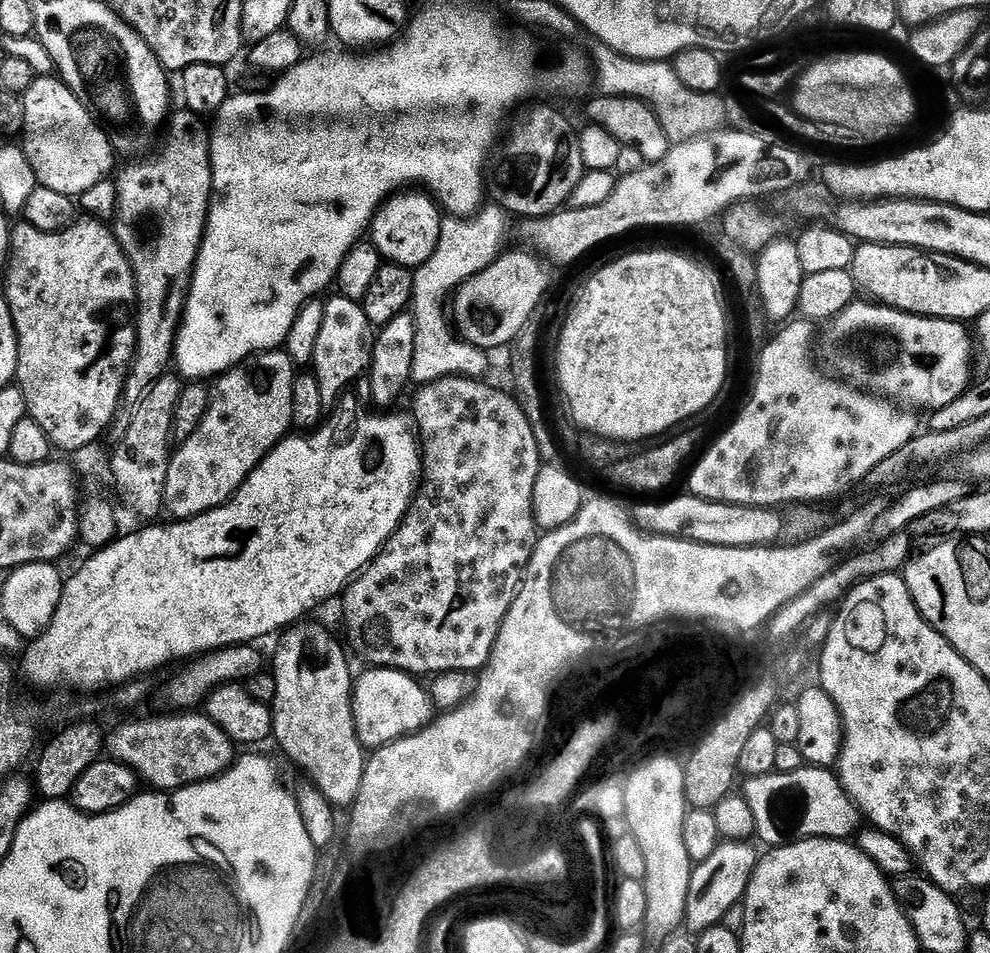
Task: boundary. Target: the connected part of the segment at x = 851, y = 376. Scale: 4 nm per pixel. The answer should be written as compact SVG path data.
M863 299L827 321L828 329L815 337L814 363L825 376L901 409L925 408L928 414L950 406L970 387L974 340L961 321L934 320L900 309L888 312L885 305Z

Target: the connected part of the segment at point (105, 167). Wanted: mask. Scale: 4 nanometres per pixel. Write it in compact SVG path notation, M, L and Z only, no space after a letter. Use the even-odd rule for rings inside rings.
M37 75L34 86L22 94L26 106L24 126L28 136L27 155L39 183L50 190L58 190L58 194L79 198L90 186L109 179L114 140L109 133L108 136L104 133L105 125L97 119L93 109L71 91L75 92L55 75Z

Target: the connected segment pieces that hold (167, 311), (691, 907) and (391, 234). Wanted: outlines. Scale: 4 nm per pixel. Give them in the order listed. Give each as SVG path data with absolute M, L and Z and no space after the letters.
M179 111L167 117L168 133L164 141L163 136L159 141L160 149L153 156L140 158L145 160L137 164L126 165L120 176L115 177L118 210L114 231L136 279L136 354L124 379L122 397L122 412L128 418L142 406L154 382L165 376L173 363L176 333L184 319L184 306L212 202L209 125L204 125L207 123L194 112Z
M724 840L716 847L714 854L710 854L710 858L699 861L693 867L684 911L687 927L692 927L693 933L699 934L708 928L723 925L726 912L743 901L758 859L758 852L752 846L743 840Z
M401 190L388 197L376 211L370 225L370 243L387 263L418 269L438 246L441 219L441 205L427 191Z

